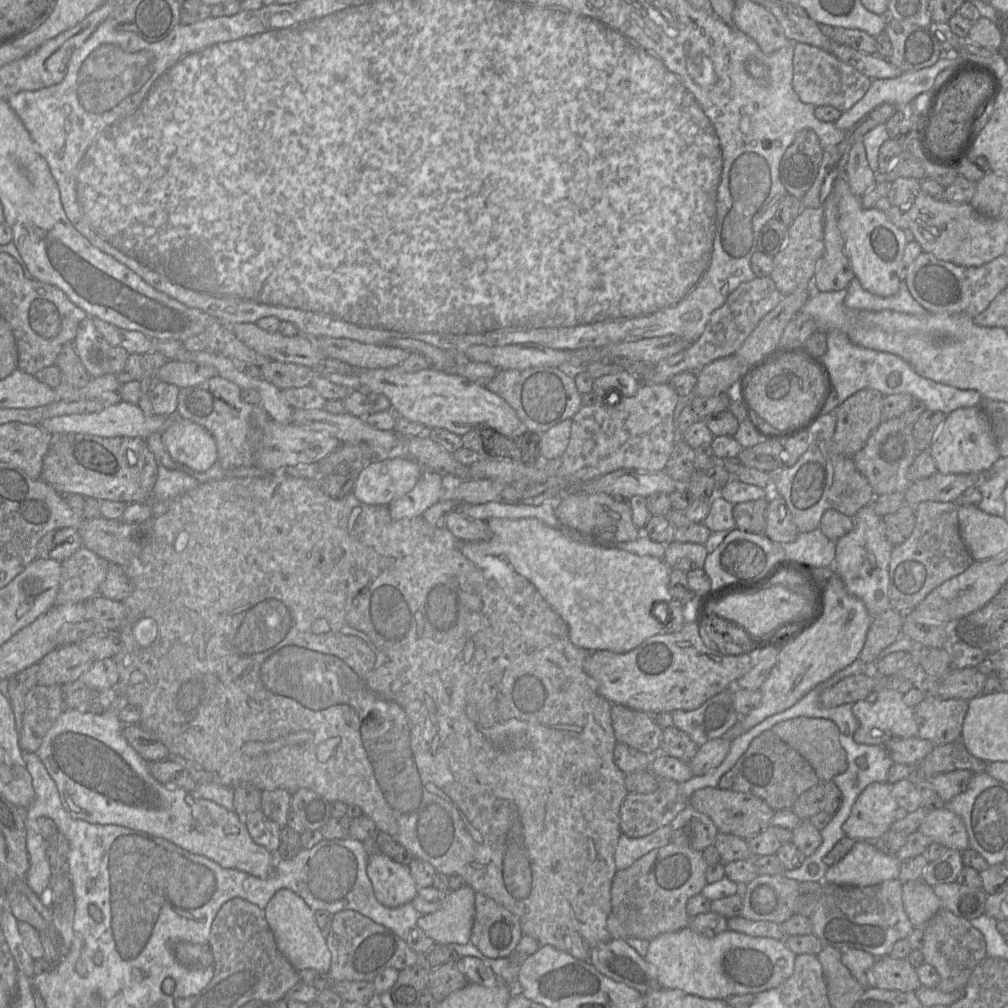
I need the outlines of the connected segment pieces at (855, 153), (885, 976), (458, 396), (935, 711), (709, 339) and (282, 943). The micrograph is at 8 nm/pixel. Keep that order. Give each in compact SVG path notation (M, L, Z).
M862 140L855 141L845 167L845 178L851 192L862 197L877 181L877 174L869 167Z
M889 955L877 958L872 969L874 987L889 991L915 992L922 984L917 968L907 959Z
M397 366L363 369L353 375L332 374L328 378L350 390L387 396L397 417L421 423L428 429L446 429L462 437L473 430L491 428L509 438L519 437L528 431L515 410L486 386L433 367L418 372L405 372Z
M925 697L914 707L918 736L934 745L961 740L967 711L968 701L964 699Z
M756 276L737 285L719 305L711 311L705 330L688 348L659 361L654 375L642 384L668 383L676 374L682 372L699 372L707 364L728 356L735 355L747 337L756 328L759 321L773 310L782 294L770 276Z
M281 889L269 901L264 912L279 951L295 970L315 969L320 973L329 972L331 953L326 939L317 925L314 911L300 896L292 890Z

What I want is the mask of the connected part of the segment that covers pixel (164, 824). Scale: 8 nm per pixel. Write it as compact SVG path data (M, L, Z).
M115 691L115 697L109 697L110 706L106 710L106 712L102 715L95 715L83 711L82 709L66 709L54 722L52 727L48 730L45 736L42 739L42 743L39 749L35 752L43 764L45 765L49 775L55 782L60 799L62 802L62 806L69 813L69 815L74 819L83 820L85 822L91 824L99 824L99 825L117 825L121 827L125 827L127 829L138 830L141 832L145 832L149 835L153 835L159 838L163 838L165 840L174 843L175 845L193 853L207 857L208 859L213 860L218 863L221 867L226 869L237 869L243 872L246 872L250 875L256 876L261 879L265 879L268 877L270 872L272 871L276 856L269 852L263 846L256 844L251 838L248 829L245 825L244 819L240 817L236 812L225 809L224 807L218 805L215 802L210 800L197 798L193 793L186 791L182 788L173 788L158 782L151 775L149 766L150 764L144 760L126 741L123 736L123 724L120 721L119 713L120 711L128 705L127 699L123 695L119 695Z

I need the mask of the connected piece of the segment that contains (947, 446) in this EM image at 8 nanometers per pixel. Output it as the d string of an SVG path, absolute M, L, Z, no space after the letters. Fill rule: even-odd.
M979 406L960 408L946 415L928 451L941 474L987 473L1000 458L990 421Z

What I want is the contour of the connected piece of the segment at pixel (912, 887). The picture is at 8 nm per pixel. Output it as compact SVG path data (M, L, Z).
M910 881L902 886L904 910L913 927L925 924L942 908L933 887L922 881Z

